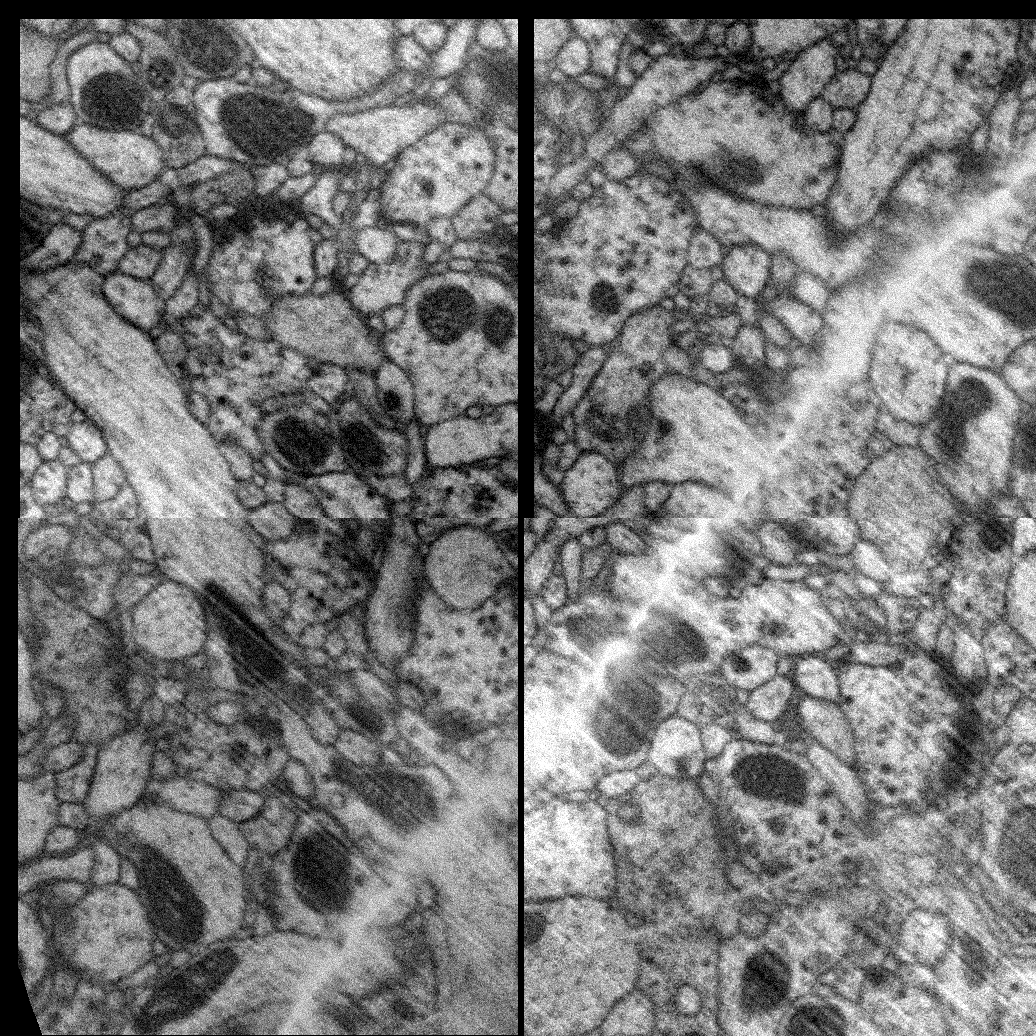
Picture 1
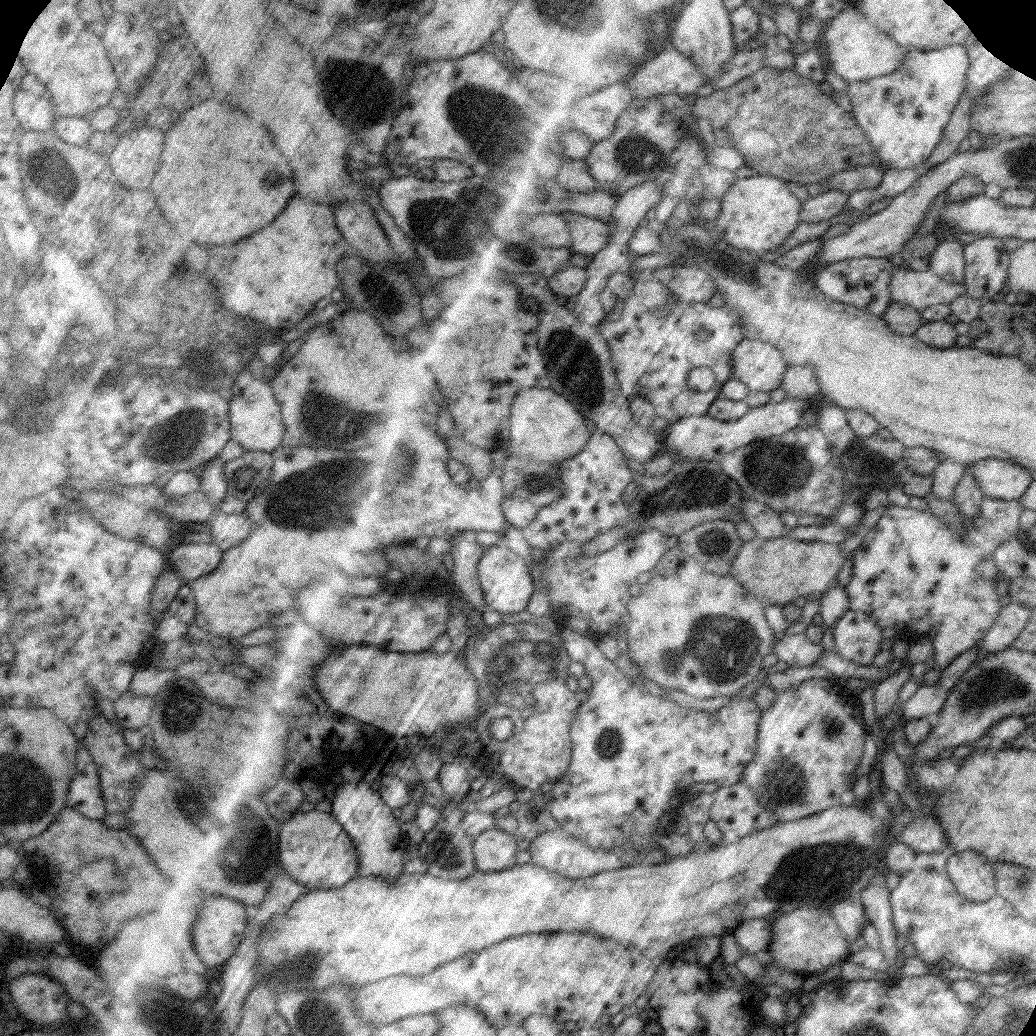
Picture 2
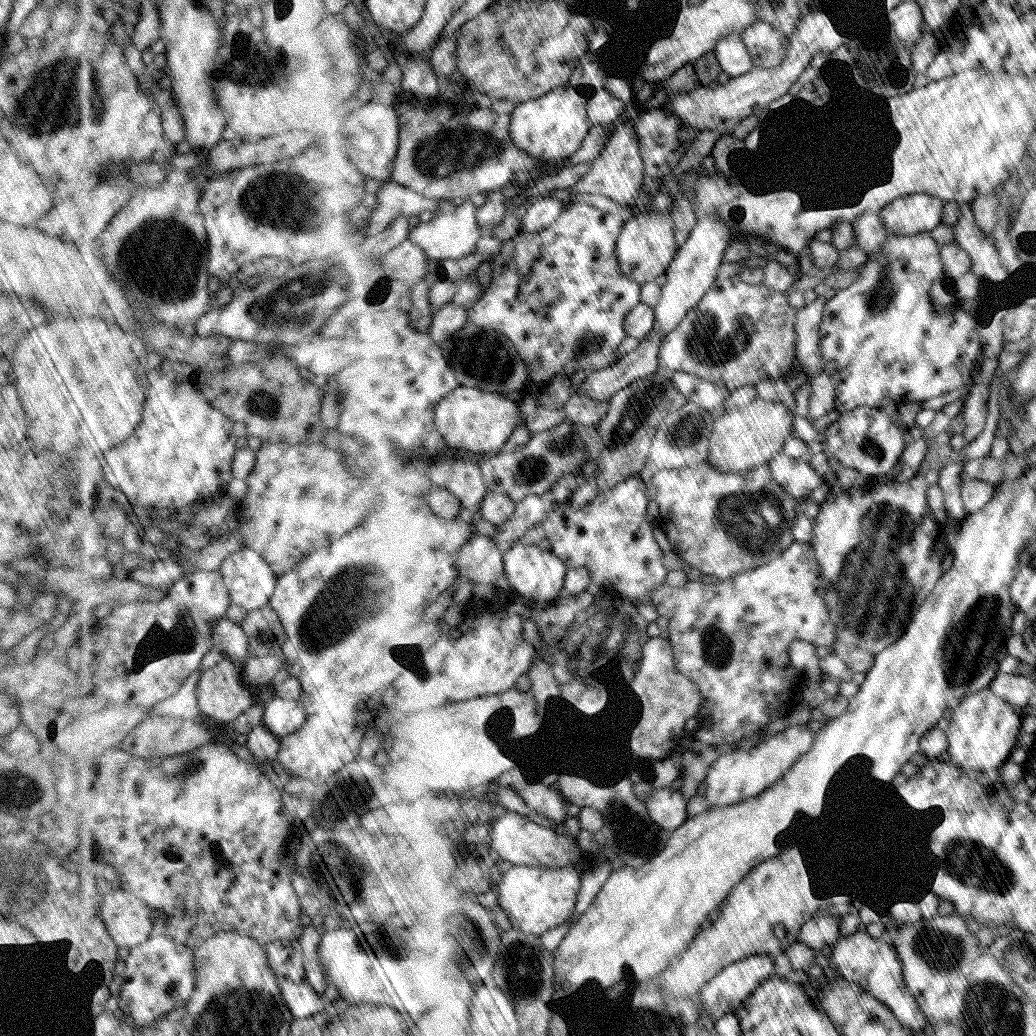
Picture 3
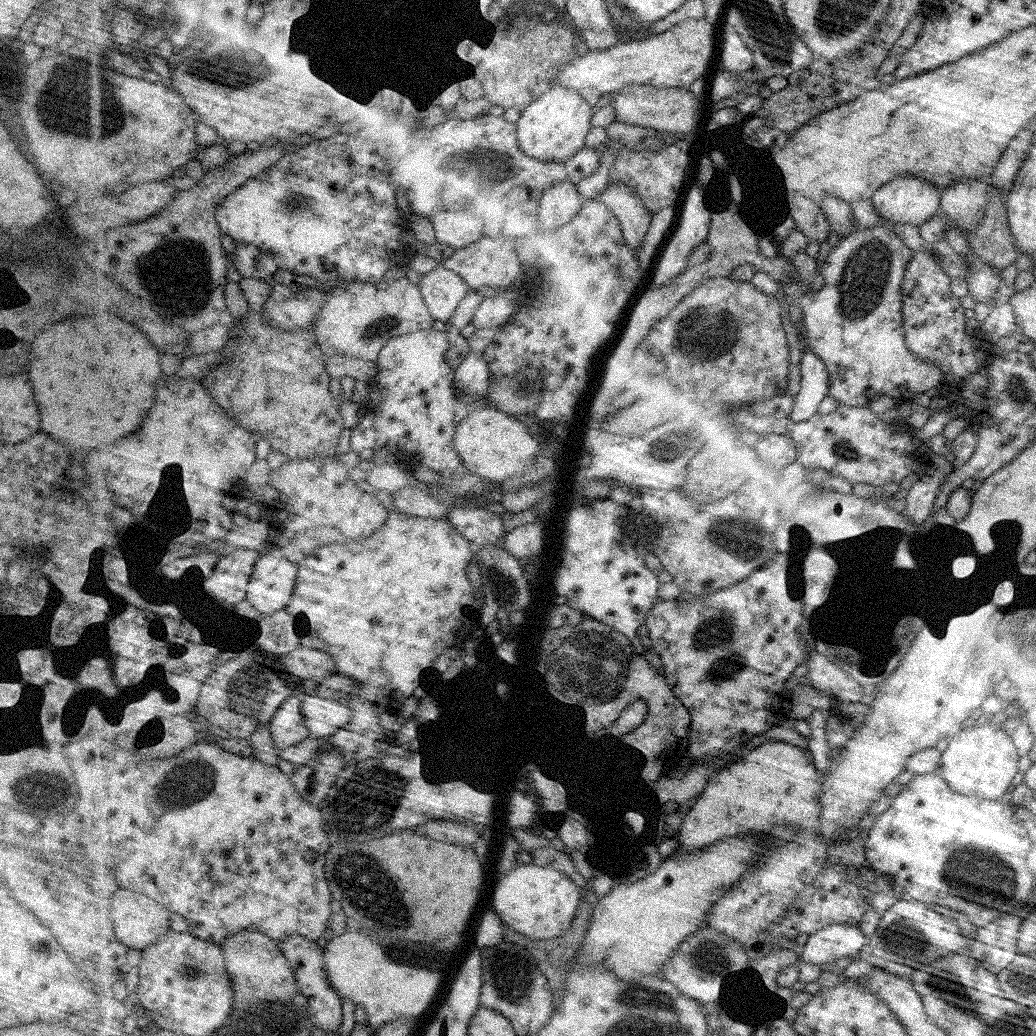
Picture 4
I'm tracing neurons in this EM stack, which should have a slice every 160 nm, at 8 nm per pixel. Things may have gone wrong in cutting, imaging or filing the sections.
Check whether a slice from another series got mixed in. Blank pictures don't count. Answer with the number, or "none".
none

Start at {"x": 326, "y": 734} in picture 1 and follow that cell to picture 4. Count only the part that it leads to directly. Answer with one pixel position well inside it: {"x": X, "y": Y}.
{"x": 489, "y": 263}

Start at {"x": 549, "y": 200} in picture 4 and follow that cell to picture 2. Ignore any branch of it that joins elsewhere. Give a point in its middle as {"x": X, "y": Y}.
{"x": 692, "y": 286}

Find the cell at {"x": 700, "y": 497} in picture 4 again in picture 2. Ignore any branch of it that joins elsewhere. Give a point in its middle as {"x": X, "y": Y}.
{"x": 778, "y": 572}

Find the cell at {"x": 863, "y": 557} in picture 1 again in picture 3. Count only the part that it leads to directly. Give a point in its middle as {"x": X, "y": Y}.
{"x": 393, "y": 819}

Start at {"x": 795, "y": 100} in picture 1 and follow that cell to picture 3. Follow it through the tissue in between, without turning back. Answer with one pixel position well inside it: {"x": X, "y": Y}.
{"x": 859, "y": 958}

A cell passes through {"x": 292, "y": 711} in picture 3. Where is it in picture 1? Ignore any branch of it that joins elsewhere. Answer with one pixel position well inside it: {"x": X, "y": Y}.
{"x": 812, "y": 672}

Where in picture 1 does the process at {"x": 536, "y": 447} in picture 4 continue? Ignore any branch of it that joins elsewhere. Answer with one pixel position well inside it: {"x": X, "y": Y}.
{"x": 465, "y": 564}

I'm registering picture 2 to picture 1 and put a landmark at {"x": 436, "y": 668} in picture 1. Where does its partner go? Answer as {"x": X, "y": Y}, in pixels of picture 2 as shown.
{"x": 515, "y": 336}

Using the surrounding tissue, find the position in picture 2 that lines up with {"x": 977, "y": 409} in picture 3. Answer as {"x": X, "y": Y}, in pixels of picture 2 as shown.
{"x": 962, "y": 678}

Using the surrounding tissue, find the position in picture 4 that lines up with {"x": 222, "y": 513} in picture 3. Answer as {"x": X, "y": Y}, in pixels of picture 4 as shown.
{"x": 241, "y": 512}

